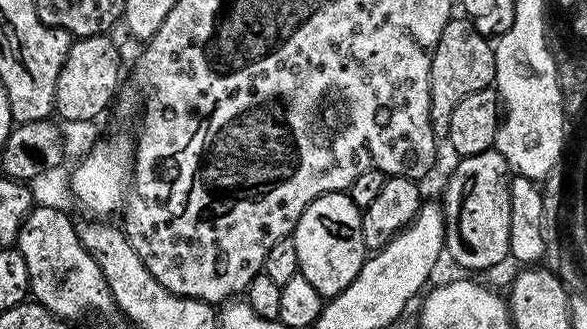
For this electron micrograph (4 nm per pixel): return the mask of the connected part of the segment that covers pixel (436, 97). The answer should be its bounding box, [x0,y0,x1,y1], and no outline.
[430,17,496,137]

